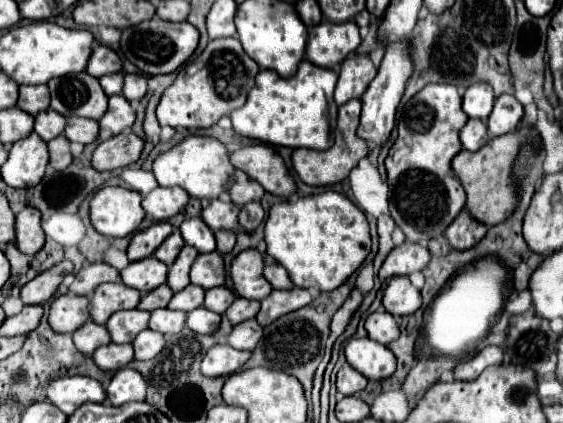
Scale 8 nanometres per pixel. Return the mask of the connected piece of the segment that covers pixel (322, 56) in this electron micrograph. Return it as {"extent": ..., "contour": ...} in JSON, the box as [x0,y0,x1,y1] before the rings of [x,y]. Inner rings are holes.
{"extent":[305,22,361,68],"contour":[[[321,22],[309,30],[309,44],[305,56],[309,62],[321,68],[333,68],[341,64],[347,54],[355,52],[361,44],[359,28],[355,22]]]}

